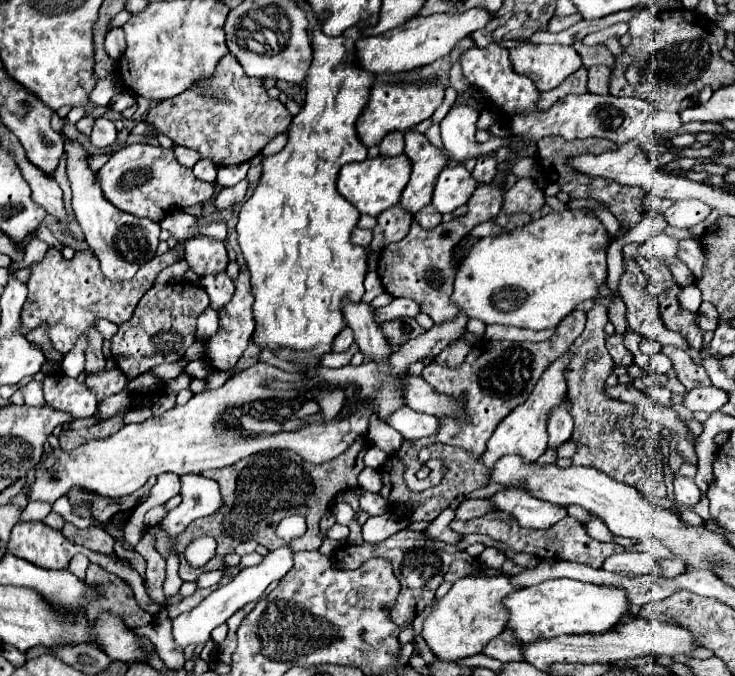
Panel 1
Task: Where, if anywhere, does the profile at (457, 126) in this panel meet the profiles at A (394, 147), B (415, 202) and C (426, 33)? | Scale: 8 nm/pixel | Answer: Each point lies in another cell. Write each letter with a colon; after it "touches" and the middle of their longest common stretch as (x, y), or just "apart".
A: apart
B: touches (446, 154)
C: apart

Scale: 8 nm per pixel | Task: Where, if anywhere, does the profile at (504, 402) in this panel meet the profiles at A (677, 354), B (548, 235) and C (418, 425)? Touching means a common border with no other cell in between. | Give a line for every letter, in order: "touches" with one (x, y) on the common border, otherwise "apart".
A: apart
B: touches (564, 317)
C: touches (425, 437)

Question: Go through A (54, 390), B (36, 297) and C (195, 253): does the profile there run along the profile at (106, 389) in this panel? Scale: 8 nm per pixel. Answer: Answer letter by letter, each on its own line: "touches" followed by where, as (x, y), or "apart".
A: touches (92, 391)
B: touches (96, 372)
C: apart

